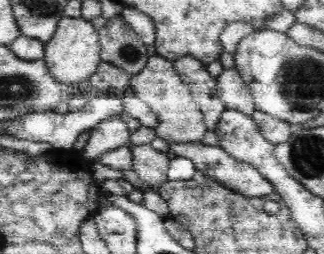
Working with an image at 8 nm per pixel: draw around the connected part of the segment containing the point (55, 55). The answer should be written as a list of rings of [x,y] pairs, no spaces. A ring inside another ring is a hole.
[[[65,16],[59,20],[58,27],[50,41],[45,43],[43,61],[46,62],[46,67],[50,70],[54,81],[66,86],[76,86],[87,84],[94,75],[99,63],[102,62],[100,51],[99,35],[94,25],[83,18],[74,19]]]

